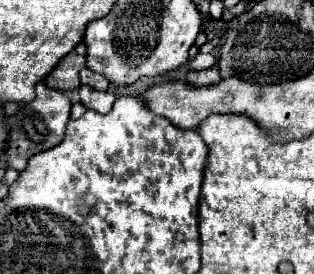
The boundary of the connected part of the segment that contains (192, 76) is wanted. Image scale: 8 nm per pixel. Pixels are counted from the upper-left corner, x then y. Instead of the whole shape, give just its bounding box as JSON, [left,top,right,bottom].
[186,66,222,86]

